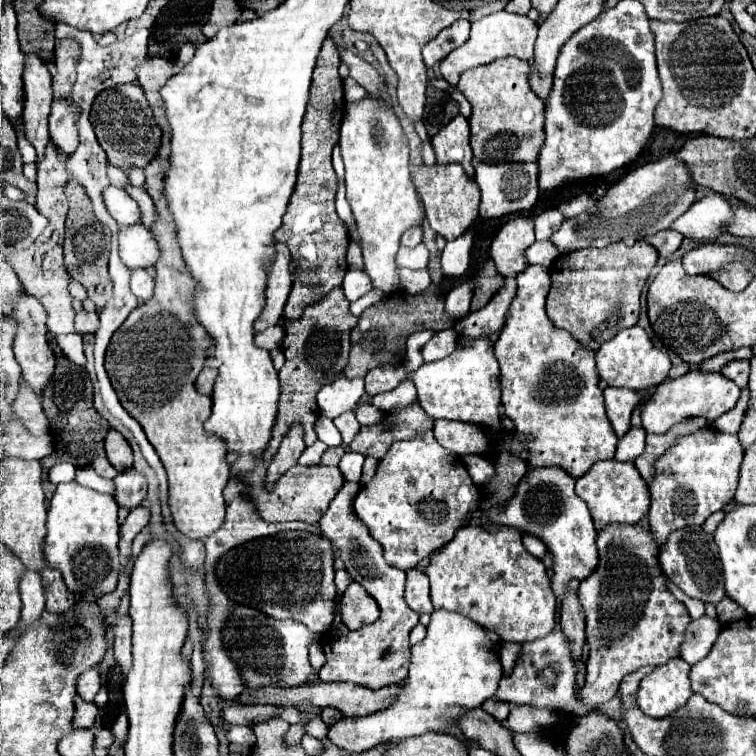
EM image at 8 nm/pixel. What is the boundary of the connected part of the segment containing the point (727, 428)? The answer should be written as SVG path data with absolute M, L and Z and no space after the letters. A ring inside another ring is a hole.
M748 388L742 390L742 396L740 396L738 404L730 412L726 412L718 420L714 420L716 430L726 432L726 434L738 434L740 424L742 424L742 418L744 418L744 412L746 412L746 404L748 404Z

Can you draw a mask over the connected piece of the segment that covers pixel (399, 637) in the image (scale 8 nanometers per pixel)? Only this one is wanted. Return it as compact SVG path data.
M354 482L352 494L338 494L332 502L326 514L320 518L318 526L320 532L334 542L334 546L340 550L340 558L344 562L344 568L338 568L335 573L335 585L337 598L350 584L350 578L356 580L366 588L366 592L378 602L380 618L374 624L368 624L360 630L348 630L346 626L340 626L336 630L328 630L322 636L322 648L326 652L326 664L320 668L318 676L322 682L352 682L370 690L380 690L388 684L400 684L408 676L408 656L410 656L410 642L408 634L418 624L418 614L410 610L410 606L404 600L404 584L406 574L382 558L382 548L372 536L368 534L366 526L356 518L352 512L352 498L360 490L360 484Z

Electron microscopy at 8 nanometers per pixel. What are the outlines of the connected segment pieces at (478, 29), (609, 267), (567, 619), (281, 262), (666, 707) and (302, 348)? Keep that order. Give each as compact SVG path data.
M506 10L484 16L472 24L472 32L470 32L468 42L464 46L458 46L456 50L452 50L452 54L448 54L440 62L440 72L450 86L456 86L458 78L464 70L474 68L474 66L482 66L482 64L490 64L496 58L516 56L520 60L530 60L532 50L534 50L534 40L536 40L536 22L530 20L528 16L508 14Z
M638 240L634 246L626 246L624 242L610 244L606 248L584 248L564 256L558 256L550 266L552 286L546 296L546 314L556 328L568 330L580 344L598 350L602 342L616 336L620 330L632 328L638 322L640 314L640 294L658 260L656 248L644 240Z
M570 580L568 598L562 604L560 626L562 626L562 632L566 634L566 638L572 642L572 654L576 658L576 668L578 668L578 686L584 686L586 668L584 668L584 662L582 662L582 646L584 646L584 640L586 640L586 634L584 634L584 614L582 614L580 602L576 598L578 584L580 584L578 580Z
M280 244L280 254L276 254L274 264L270 266L268 274L268 288L266 288L266 306L256 320L256 332L266 330L268 326L276 326L282 320L284 304L292 288L292 270L290 270L290 250L288 246Z
M676 658L672 662L666 662L662 666L656 666L652 674L648 674L642 682L640 682L640 688L638 688L638 696L636 696L636 702L640 706L640 710L652 718L664 718L664 716L670 716L672 712L676 712L678 708L682 708L688 698L692 696L692 688L690 688L690 680L688 680L688 672L690 672L690 666L682 660L682 658Z
M338 286L332 288L330 294L322 298L322 302L314 302L312 306L306 306L298 320L284 320L286 338L282 342L282 352L286 356L286 362L278 372L280 402L278 402L278 416L272 428L272 438L264 448L266 462L270 462L270 458L276 454L280 440L292 422L302 422L306 446L318 440L314 432L314 422L318 418L316 394L322 388L320 380L326 374L336 374L344 370L350 354L350 330L358 324L358 318L348 310L348 306L350 302L346 300L342 288Z

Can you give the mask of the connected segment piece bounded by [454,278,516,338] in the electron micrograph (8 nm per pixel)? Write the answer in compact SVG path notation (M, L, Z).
M504 278L504 286L492 296L492 300L478 312L470 312L464 316L460 322L456 322L456 330L460 334L478 338L478 336L488 336L498 332L504 326L506 312L510 308L510 302L514 300L516 294L516 280L514 278Z

